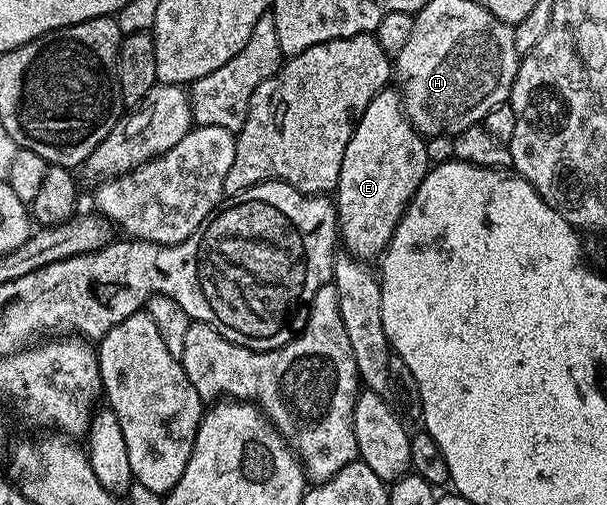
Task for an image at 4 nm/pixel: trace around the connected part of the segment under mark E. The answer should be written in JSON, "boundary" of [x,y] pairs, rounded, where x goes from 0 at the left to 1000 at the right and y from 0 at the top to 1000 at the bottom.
{"boundary":[[[651,176],[621,182],[586,240],[568,311],[562,311],[562,350],[549,380],[555,465],[570,503],[600,517],[629,507],[651,459],[651,448],[712,323],[702,307],[703,275],[671,234],[664,190]]]}

